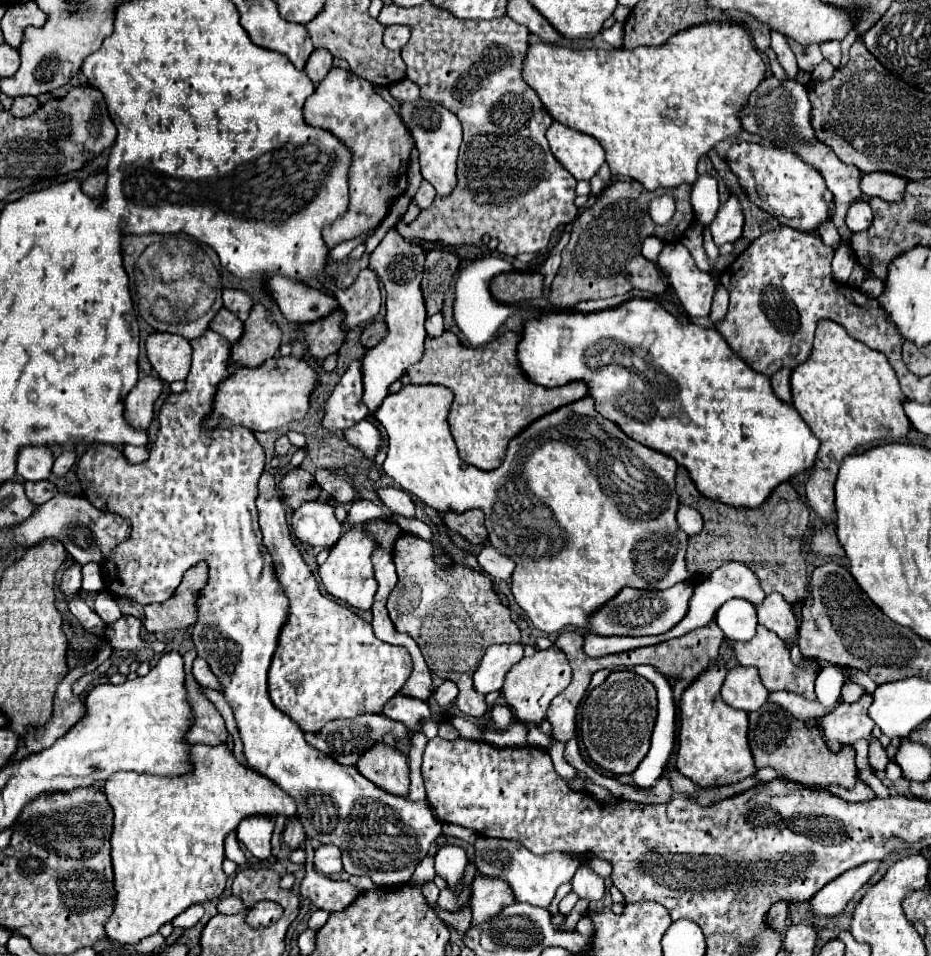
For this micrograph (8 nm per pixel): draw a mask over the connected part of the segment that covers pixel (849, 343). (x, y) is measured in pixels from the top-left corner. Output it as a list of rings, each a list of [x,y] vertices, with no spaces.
[[[829,319],[819,321],[809,359],[791,371],[791,393],[793,407],[821,441],[805,491],[811,509],[827,521],[835,511],[833,485],[843,457],[859,445],[877,439],[901,439],[909,433],[909,419],[903,411],[905,395],[887,357],[853,339]]]

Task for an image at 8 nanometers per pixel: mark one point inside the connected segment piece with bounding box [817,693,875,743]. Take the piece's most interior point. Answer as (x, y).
(850, 722)

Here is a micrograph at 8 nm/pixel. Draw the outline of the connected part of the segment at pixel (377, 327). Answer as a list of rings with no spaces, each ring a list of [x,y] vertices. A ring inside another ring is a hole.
[[[371,321],[365,329],[363,329],[363,333],[361,333],[361,345],[365,347],[365,349],[371,349],[371,347],[375,347],[379,341],[383,341],[387,337],[387,325],[385,325],[385,321]]]

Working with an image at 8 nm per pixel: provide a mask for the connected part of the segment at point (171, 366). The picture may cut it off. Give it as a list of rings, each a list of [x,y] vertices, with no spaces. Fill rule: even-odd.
[[[151,333],[145,341],[147,357],[161,379],[167,383],[185,381],[191,369],[191,345],[173,333]]]

